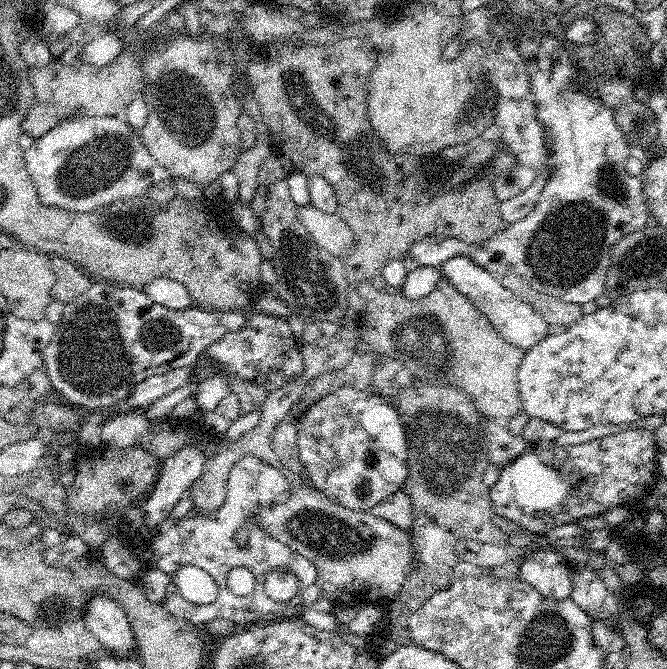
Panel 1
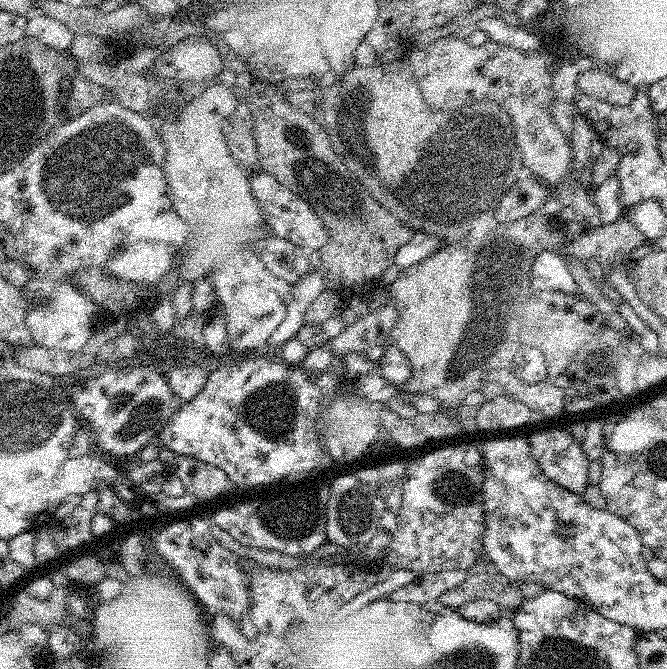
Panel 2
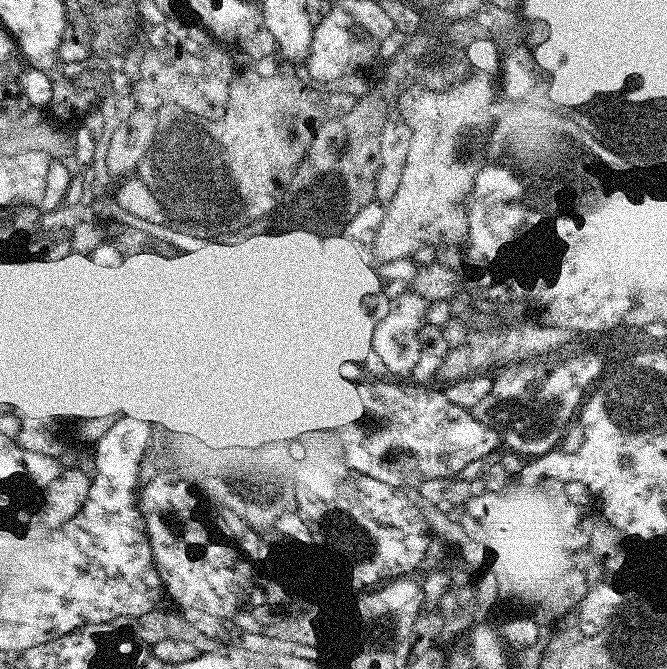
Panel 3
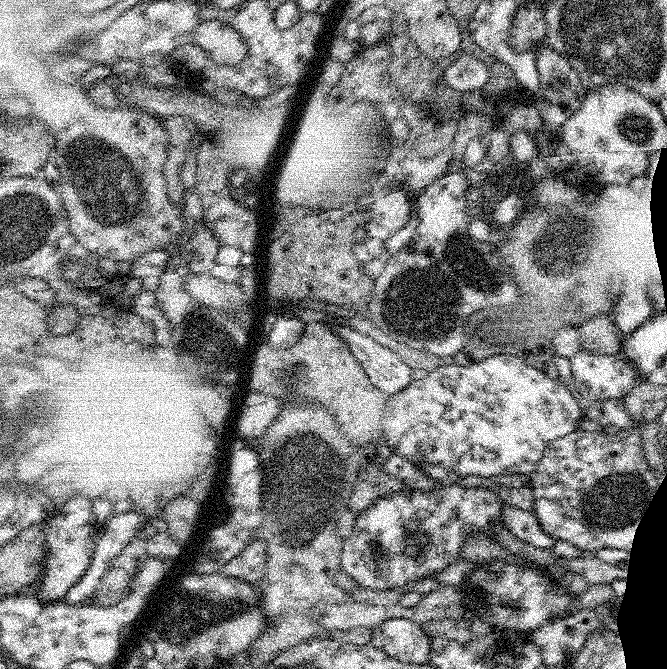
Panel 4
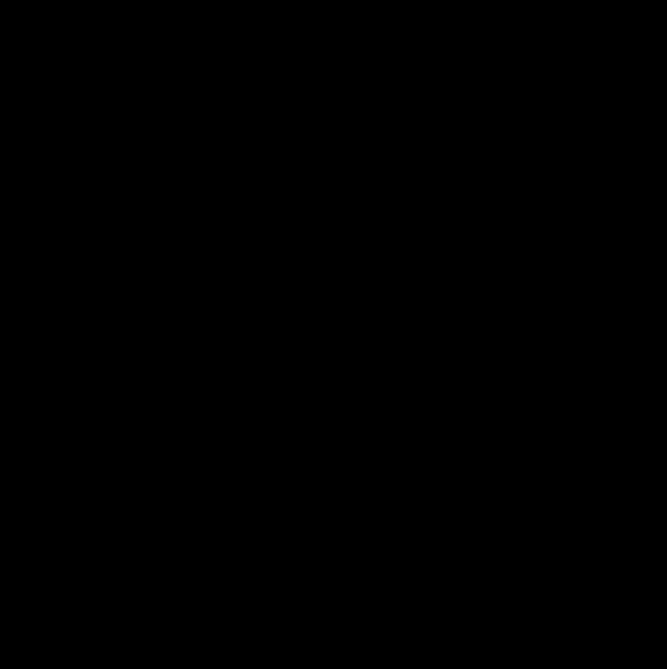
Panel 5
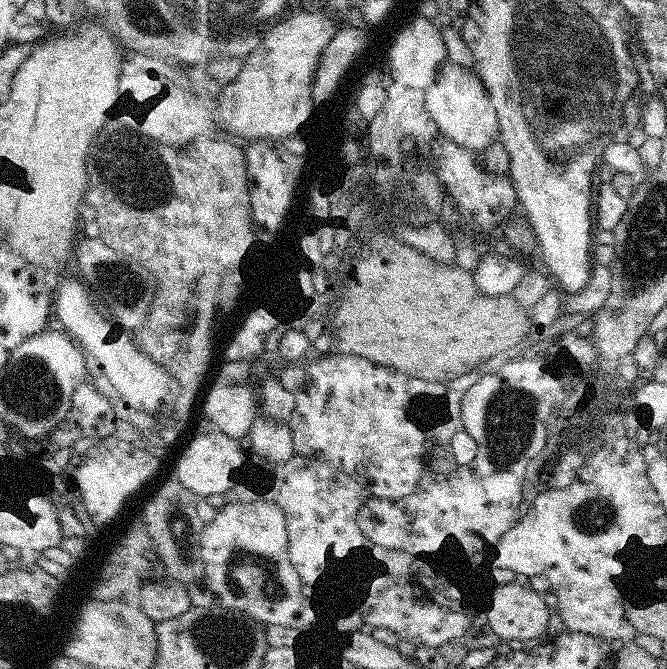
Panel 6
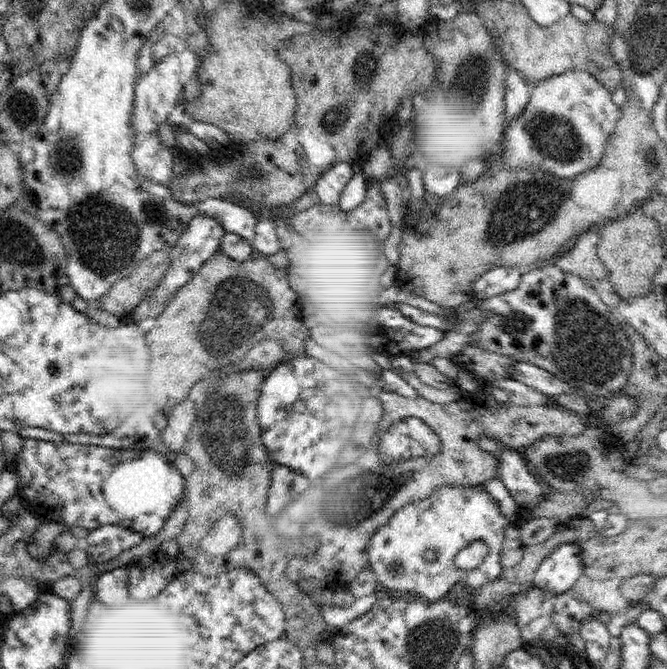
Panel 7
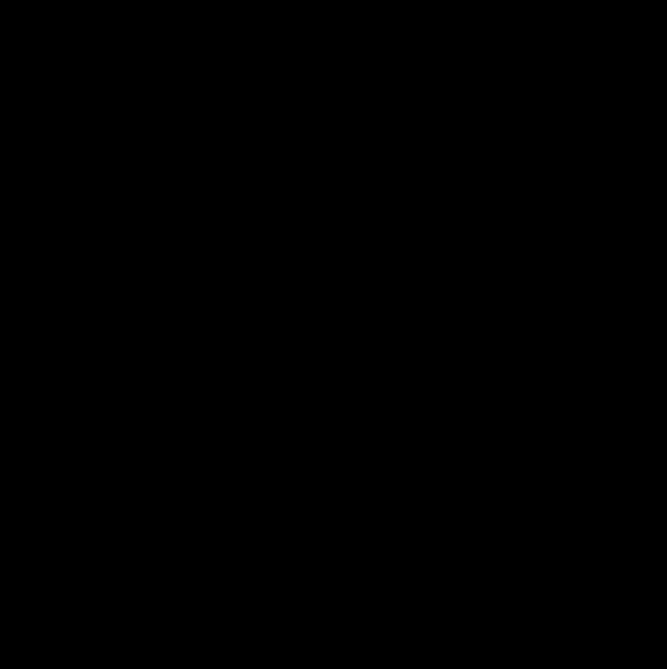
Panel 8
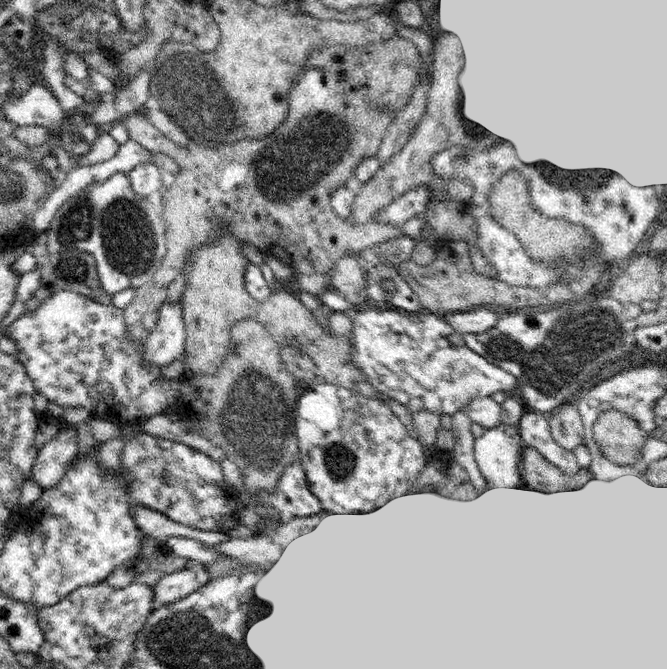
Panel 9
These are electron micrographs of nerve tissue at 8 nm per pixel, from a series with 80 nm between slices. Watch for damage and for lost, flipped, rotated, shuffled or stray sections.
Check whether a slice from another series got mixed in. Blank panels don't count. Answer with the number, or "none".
6

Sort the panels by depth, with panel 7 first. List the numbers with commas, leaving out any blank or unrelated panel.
7, 1, 4, 9, 3, 2

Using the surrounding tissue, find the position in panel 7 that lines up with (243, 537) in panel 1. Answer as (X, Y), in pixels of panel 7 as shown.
(427, 504)

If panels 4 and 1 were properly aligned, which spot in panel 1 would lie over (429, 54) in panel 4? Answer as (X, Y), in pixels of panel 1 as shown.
(545, 12)

